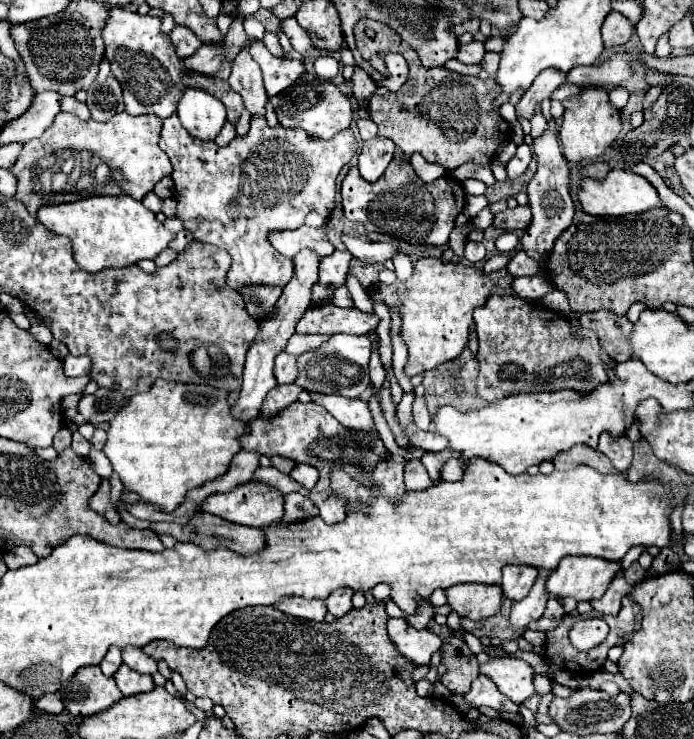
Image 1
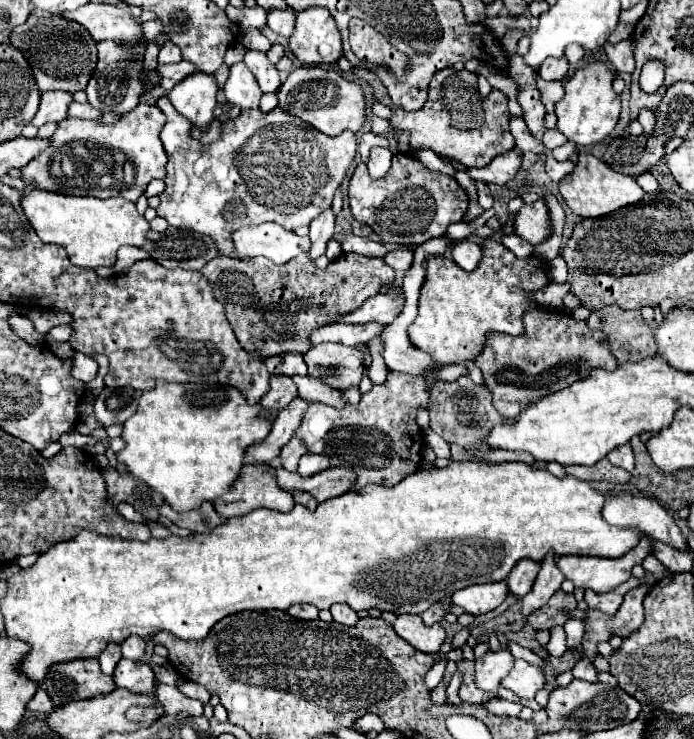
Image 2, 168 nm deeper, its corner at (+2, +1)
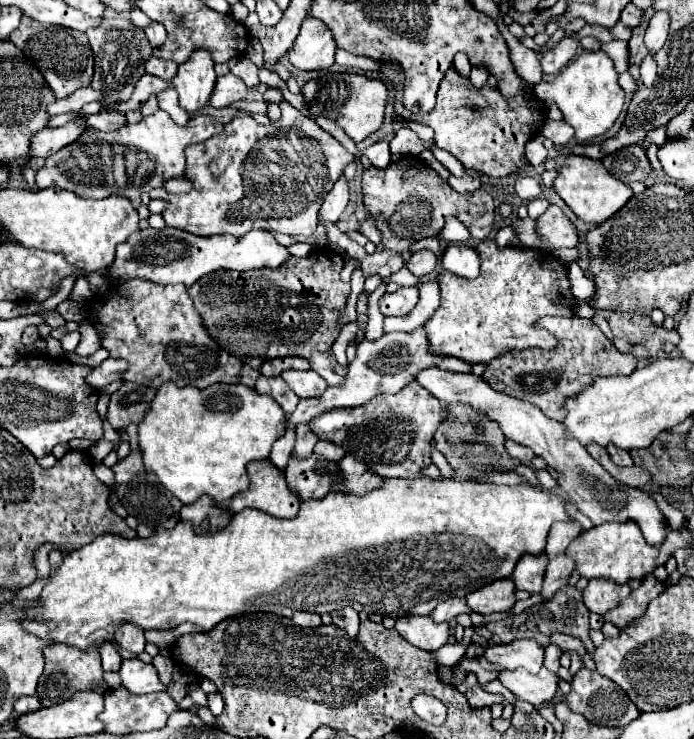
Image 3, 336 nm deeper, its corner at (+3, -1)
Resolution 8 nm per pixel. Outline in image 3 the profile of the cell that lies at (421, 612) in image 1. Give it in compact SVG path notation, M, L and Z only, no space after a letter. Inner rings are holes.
M449 599L449 601L445 601L445 603L439 603L439 605L433 609L431 617L433 617L435 623L441 623L441 621L451 621L451 619L455 619L455 617L461 615L461 613L469 613L469 615L471 615L473 611L467 607L465 599Z

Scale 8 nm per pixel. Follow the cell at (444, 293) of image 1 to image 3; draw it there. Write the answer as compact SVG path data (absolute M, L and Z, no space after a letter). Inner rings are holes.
M483 239L475 250L481 261L477 279L461 279L447 271L437 277L441 305L425 323L431 351L467 363L489 363L513 349L553 349L557 339L547 329L537 327L537 321L547 315L575 317L567 265L547 249L499 247L495 239Z

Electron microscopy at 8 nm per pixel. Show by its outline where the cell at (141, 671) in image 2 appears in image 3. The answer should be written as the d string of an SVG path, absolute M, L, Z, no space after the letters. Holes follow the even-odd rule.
M127 659L123 661L121 669L121 685L125 689L129 689L135 695L145 695L145 693L157 693L157 691L165 691L167 687L161 683L157 669L149 663L143 663L139 659Z

